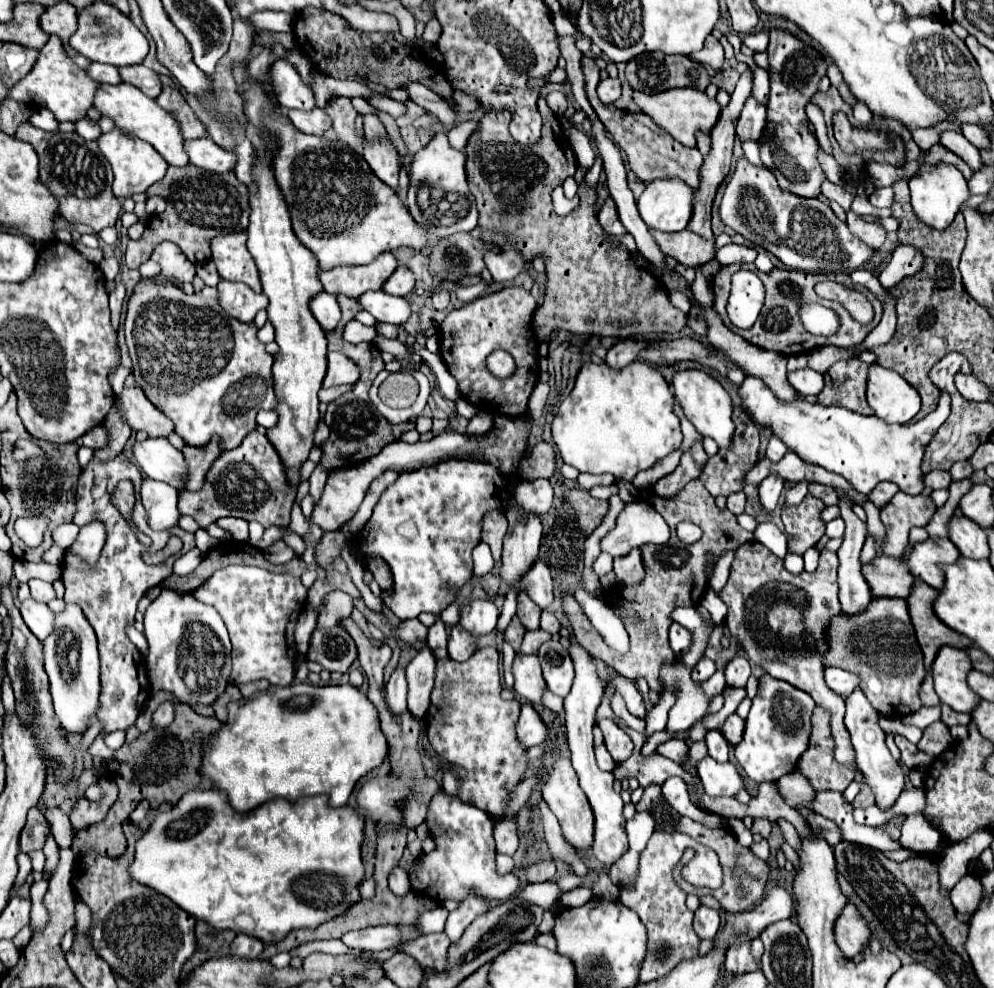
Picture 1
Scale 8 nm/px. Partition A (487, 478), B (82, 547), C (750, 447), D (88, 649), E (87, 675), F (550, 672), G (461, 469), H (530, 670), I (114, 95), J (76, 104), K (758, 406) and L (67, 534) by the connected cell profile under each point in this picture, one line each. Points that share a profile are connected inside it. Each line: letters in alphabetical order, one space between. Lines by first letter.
A G
B
C
D E
F
H
I
J
K
L

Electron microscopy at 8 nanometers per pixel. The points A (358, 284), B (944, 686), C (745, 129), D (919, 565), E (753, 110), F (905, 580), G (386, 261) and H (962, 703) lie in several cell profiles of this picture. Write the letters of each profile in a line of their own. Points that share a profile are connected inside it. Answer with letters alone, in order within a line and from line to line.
A G
B H
C E
D
F

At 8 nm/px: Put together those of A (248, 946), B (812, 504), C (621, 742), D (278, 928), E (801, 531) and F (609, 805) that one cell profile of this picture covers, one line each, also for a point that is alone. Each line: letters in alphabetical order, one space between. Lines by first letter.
A
B E
C
D
F

